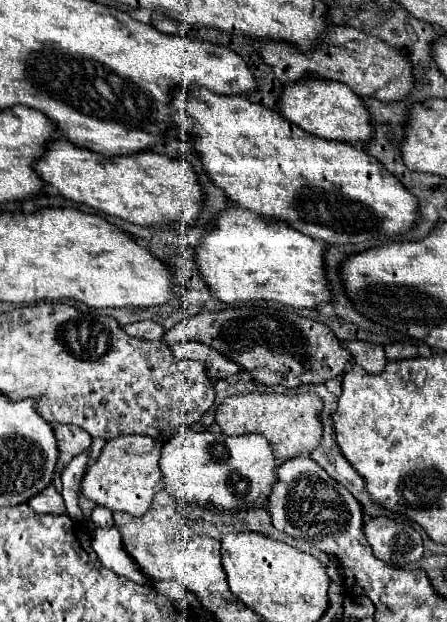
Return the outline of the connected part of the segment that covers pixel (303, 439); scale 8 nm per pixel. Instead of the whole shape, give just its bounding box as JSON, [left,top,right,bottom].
[214,392,322,464]

